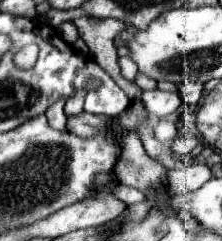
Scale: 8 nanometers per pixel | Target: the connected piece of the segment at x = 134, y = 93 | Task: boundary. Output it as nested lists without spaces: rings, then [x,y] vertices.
[[[77,18],[73,24],[79,30],[79,36],[89,46],[89,58],[93,58],[117,85],[127,94],[131,101],[140,100],[143,90],[137,86],[135,81],[129,82],[121,76],[121,69],[117,62],[117,50],[113,47],[113,40],[117,32],[127,28],[123,22],[113,18]]]

